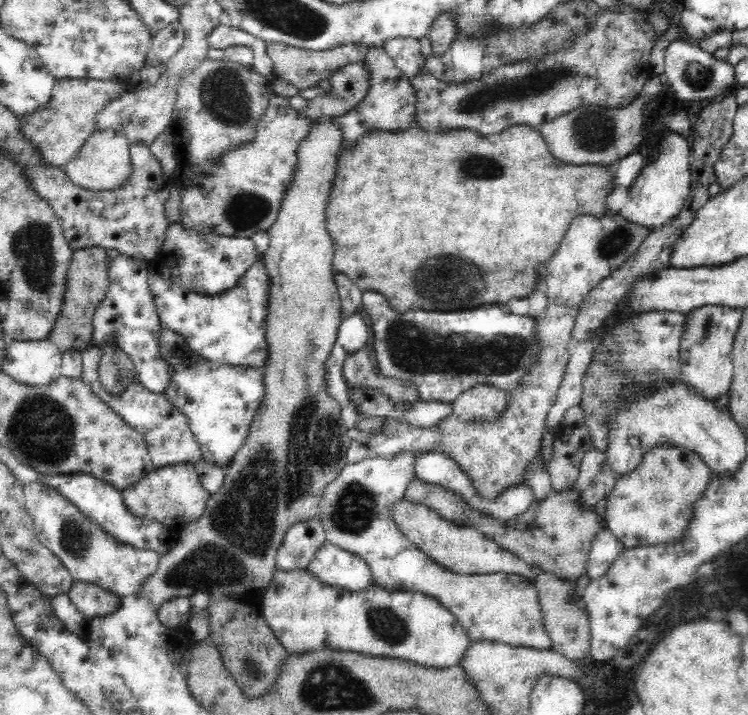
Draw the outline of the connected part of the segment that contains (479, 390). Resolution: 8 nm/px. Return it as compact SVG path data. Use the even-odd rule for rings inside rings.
M491 382L471 386L451 402L452 412L460 421L495 421L507 407L507 395Z

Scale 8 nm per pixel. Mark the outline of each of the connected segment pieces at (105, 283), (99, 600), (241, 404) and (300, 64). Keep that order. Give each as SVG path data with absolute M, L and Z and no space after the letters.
M102 247L76 249L65 276L65 291L60 314L49 338L61 353L78 351L83 353L92 344L93 314L104 300L109 289L109 262L111 258Z
M73 580L67 594L76 609L82 611L87 620L102 618L101 616L114 612L121 605L121 598L88 582Z
M162 328L157 336L157 348L163 358L163 362L171 368L168 386L164 390L166 398L182 411L186 416L190 430L195 441L200 445L201 453L206 462L212 462L216 466L227 469L232 457L240 450L252 419L260 406L260 401L265 394L263 383L263 368L247 366L221 365L210 362L198 356L190 349L186 339L170 329Z
M267 43L266 53L273 62L273 74L276 78L282 78L282 80L292 83L292 86L296 86L298 90L306 90L306 88L316 87L316 83L320 80L330 78L330 74L334 74L336 70L362 61L368 48L368 45L354 43L337 46L330 50L311 51L282 43Z

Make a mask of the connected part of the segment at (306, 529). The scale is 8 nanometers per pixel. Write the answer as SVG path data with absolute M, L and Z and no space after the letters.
M319 518L294 523L278 547L275 568L284 571L306 571L324 541L326 536Z

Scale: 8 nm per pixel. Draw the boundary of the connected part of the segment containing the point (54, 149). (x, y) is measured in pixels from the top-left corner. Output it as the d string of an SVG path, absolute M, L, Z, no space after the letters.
M57 79L48 106L28 116L17 116L18 127L24 139L38 149L43 166L60 168L77 154L93 134L94 121L100 111L114 98L133 91L127 83L120 83L116 79Z

